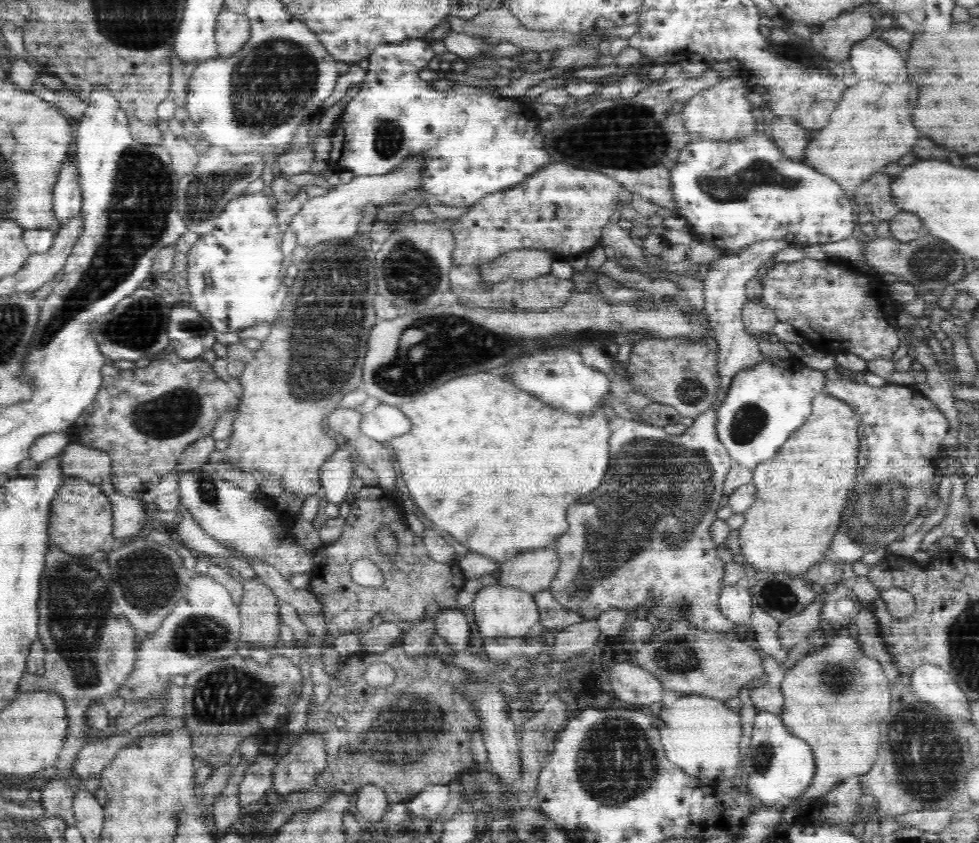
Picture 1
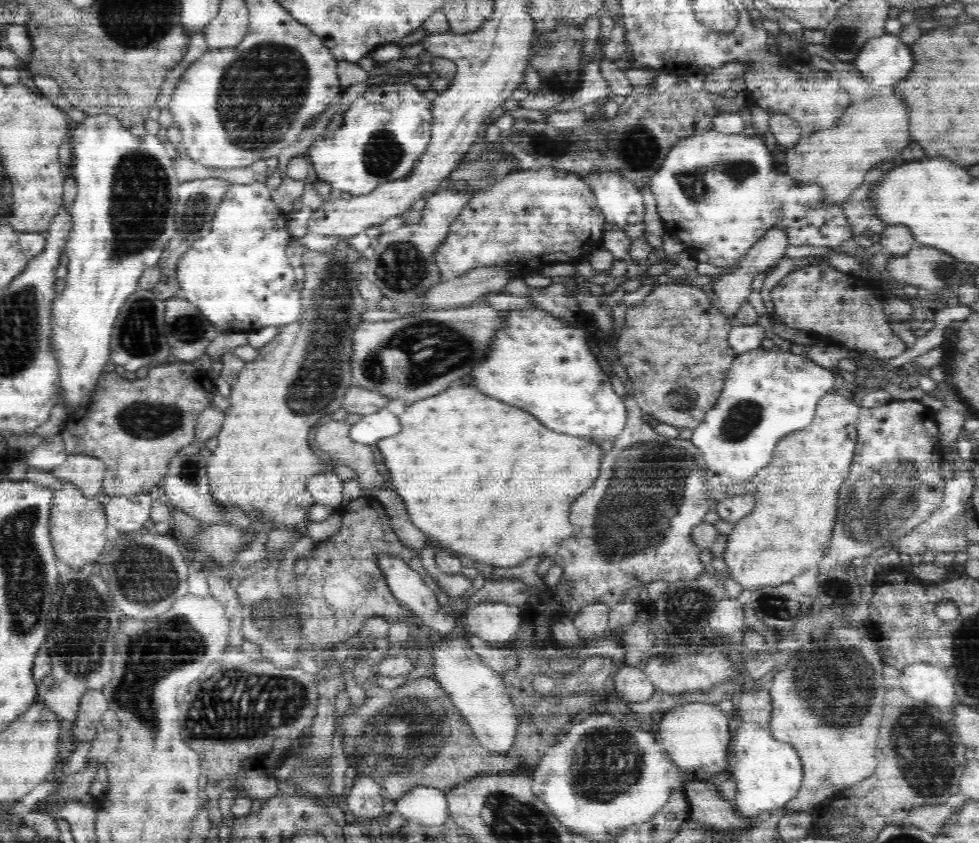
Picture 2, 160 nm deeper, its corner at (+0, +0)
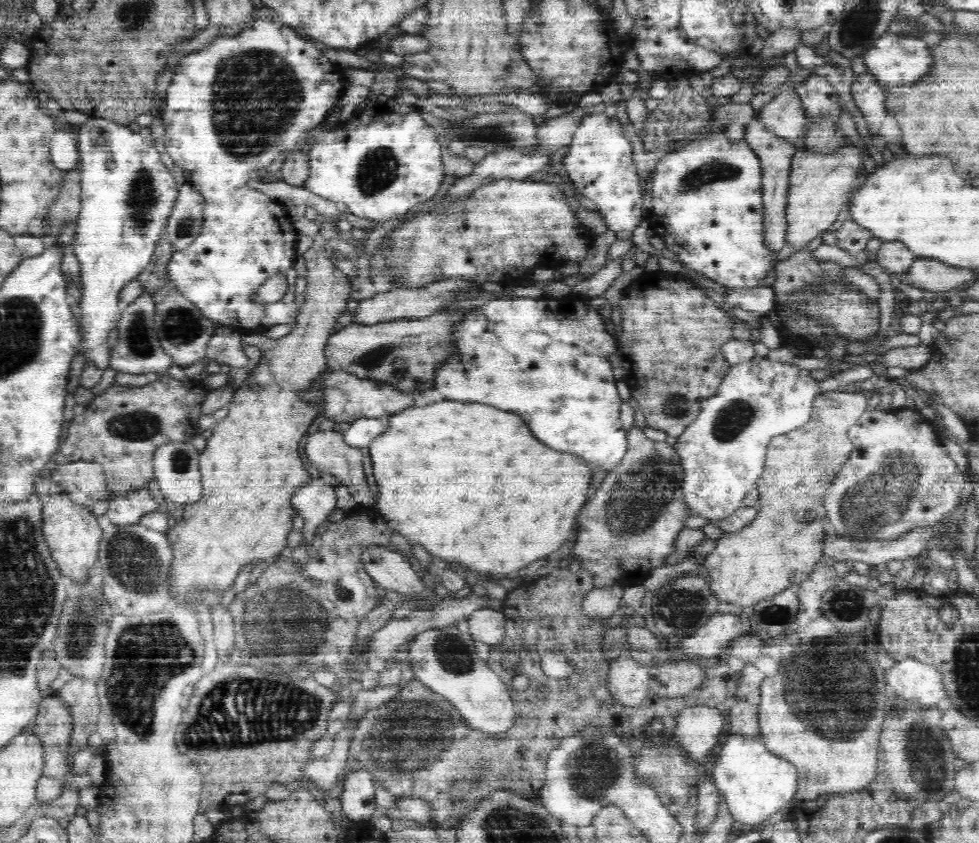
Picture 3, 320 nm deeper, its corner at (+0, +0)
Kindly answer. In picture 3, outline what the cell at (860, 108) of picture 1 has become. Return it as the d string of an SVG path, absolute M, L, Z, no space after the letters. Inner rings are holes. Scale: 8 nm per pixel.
M844 146L844 150L834 152L795 152L792 154L792 167L789 177L788 207L786 207L786 243L794 248L804 249L813 239L820 234L827 232L836 222L842 208L846 208L851 191L853 190L852 180L861 174L862 152L858 146Z

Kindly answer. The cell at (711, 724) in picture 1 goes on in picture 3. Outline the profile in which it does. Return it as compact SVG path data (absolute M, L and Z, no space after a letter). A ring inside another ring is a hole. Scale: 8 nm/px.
M705 705L690 706L680 712L674 724L676 738L680 746L692 756L692 760L708 762L710 750L718 742L724 718L717 708Z

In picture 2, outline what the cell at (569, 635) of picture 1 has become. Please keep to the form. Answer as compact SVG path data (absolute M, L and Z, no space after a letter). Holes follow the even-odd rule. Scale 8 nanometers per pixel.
M592 604L571 616L578 635L587 641L610 635L609 608L602 604Z

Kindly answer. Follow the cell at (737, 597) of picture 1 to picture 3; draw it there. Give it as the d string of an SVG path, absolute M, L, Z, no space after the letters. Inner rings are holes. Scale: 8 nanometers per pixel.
M726 612L714 613L690 638L684 638L679 642L680 652L702 657L702 659L710 659L719 656L732 641L741 636L745 636L744 624L738 615Z

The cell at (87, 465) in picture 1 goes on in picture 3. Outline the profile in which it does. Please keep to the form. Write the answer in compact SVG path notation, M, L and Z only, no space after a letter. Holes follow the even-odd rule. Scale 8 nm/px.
M77 459L57 465L52 469L52 482L62 487L64 493L70 495L76 503L91 507L95 502L108 499L105 472L100 463Z

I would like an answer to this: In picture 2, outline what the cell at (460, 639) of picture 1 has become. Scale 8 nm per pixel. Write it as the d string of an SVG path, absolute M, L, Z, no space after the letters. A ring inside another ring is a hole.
M378 556L378 562L380 562L380 569L386 577L386 584L390 587L391 593L406 607L411 608L416 615L420 616L426 626L440 632L441 636L446 638L456 626L456 619L452 617L452 612L441 606L434 591L424 583L418 572L398 557Z

